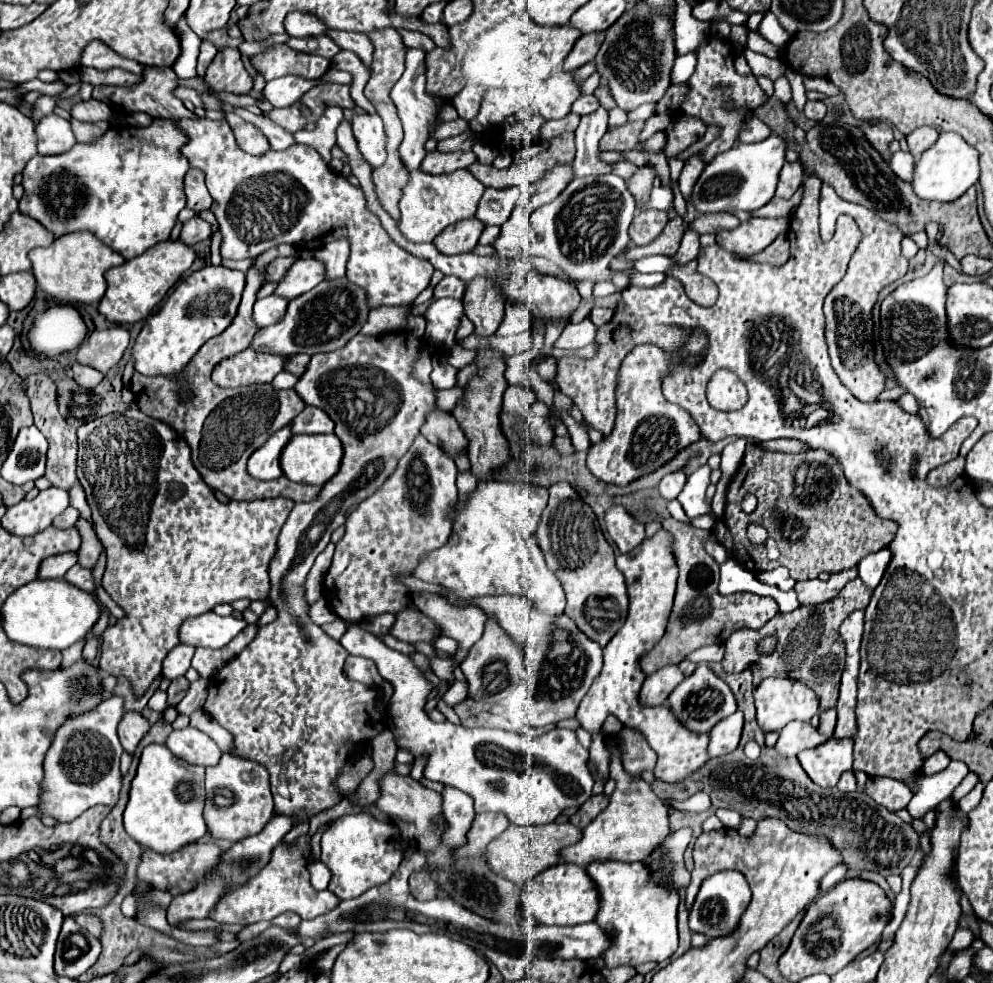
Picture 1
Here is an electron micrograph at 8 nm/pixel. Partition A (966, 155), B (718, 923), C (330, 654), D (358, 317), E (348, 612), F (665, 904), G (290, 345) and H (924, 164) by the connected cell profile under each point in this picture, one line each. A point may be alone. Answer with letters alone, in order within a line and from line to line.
A H
B
C
D G
E
F

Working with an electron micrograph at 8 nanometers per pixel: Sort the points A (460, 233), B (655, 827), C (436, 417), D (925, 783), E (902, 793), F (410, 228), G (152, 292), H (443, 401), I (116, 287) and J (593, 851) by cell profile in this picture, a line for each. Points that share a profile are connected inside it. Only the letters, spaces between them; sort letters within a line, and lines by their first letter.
A
B J
C
D
E
F
G I
H

